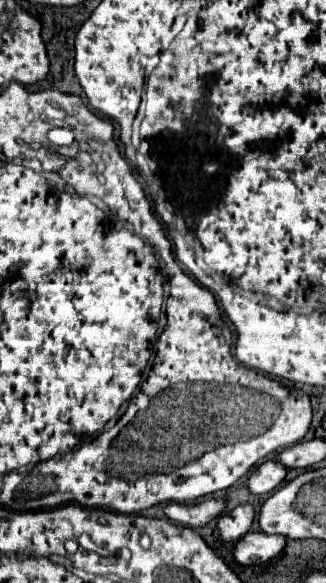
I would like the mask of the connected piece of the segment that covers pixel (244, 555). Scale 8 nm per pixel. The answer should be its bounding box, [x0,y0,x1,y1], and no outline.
[234,532,286,566]

